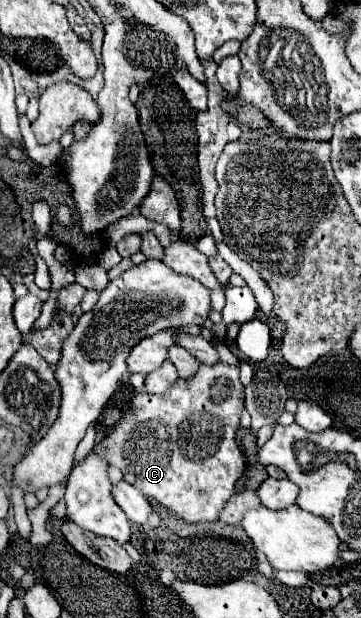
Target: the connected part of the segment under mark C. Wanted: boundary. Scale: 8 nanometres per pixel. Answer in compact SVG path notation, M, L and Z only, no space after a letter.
M201 363L199 371L187 379L177 379L163 395L137 393L121 421L101 439L109 465L121 469L123 479L137 487L145 497L157 501L177 517L197 521L217 521L223 503L233 495L237 479L245 471L243 453L237 447L235 433L245 407L245 391L239 381L239 369L227 363Z

